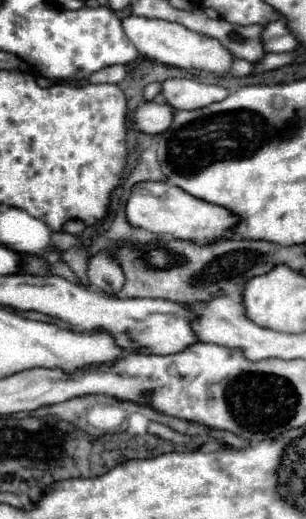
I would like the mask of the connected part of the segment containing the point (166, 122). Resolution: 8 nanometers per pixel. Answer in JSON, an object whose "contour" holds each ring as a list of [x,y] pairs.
{"contour":[[[144,102],[132,112],[132,124],[136,132],[144,134],[162,134],[170,126],[172,120],[172,108],[166,104],[156,102]]]}

